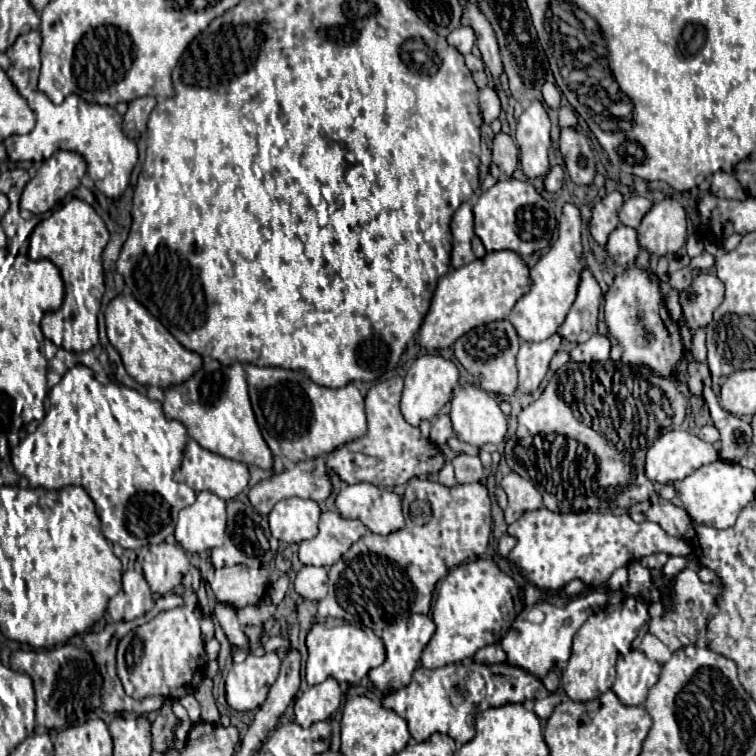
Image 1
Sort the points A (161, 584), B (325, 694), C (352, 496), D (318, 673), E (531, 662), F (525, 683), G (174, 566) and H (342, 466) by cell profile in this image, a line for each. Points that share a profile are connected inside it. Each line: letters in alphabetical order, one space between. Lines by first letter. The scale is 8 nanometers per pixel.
A G
B
C
D
E
F
H

